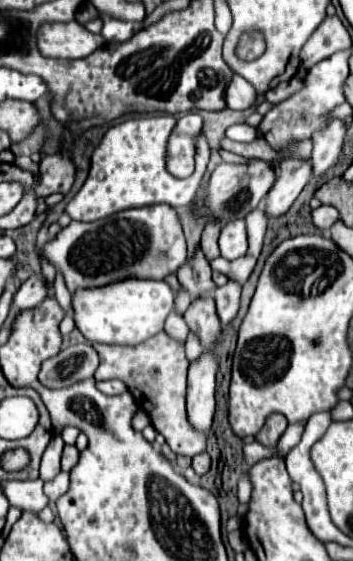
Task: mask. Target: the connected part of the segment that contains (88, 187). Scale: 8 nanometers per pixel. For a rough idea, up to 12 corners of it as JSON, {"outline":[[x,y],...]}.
{"outline":[[174,116],[110,127],[66,205],[98,221],[154,203],[188,205],[210,147],[186,179],[166,171]]}

